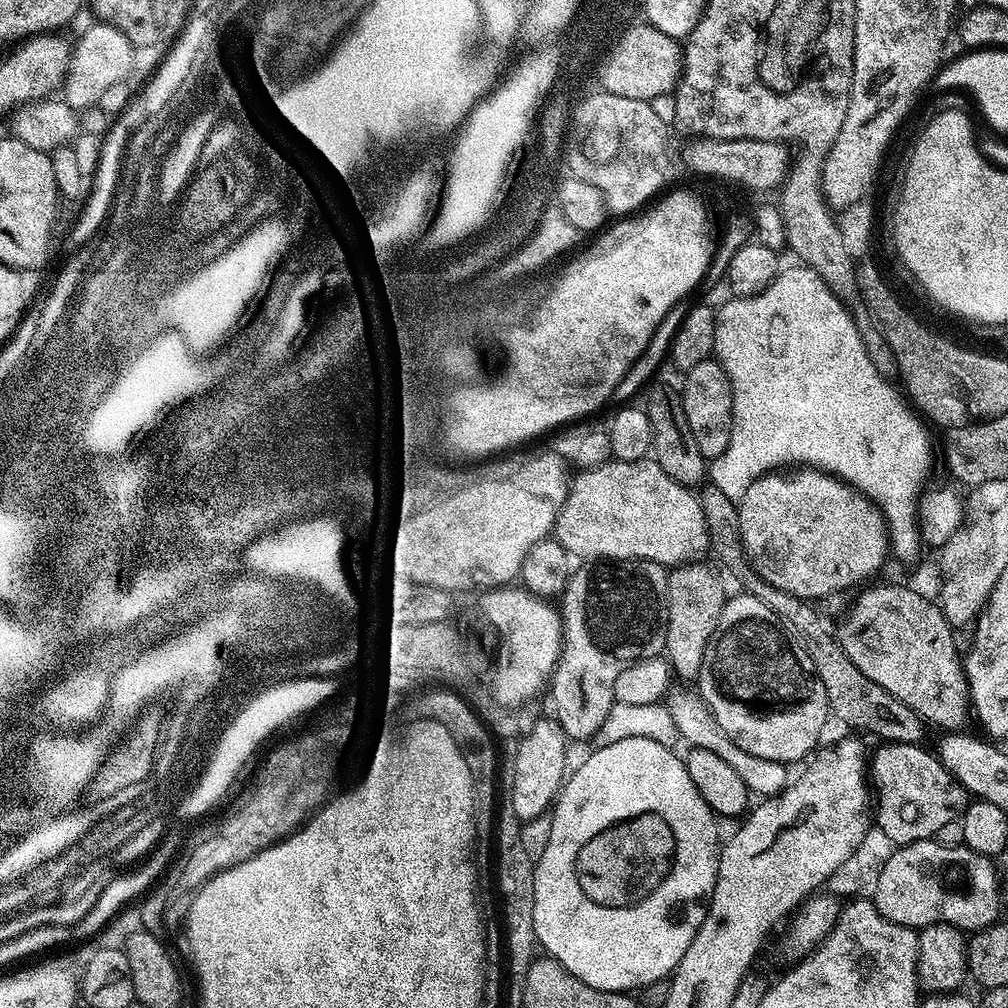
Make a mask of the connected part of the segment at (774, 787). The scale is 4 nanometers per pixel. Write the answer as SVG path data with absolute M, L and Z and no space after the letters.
M680 696L676 701L671 701L670 704L674 714L674 722L678 726L681 737L685 741L688 739L689 745L702 750L714 750L714 754L718 754L718 758L726 758L726 763L740 775L742 782L746 782L748 791L753 797L767 798L780 795L790 783L789 765L779 764L770 758L751 756L746 754L746 750L734 746L730 734L726 734L726 730L722 730L722 726L718 726L714 714L709 710L703 699L693 696Z

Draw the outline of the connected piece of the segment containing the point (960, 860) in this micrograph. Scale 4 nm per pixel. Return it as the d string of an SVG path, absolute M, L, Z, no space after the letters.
M934 838L919 840L913 844L902 844L893 851L890 862L882 866L874 903L890 922L907 928L919 930L928 924L953 924L965 933L975 934L1001 919L1000 880L996 877L996 868L992 864L995 863L991 856L978 854L967 846L947 848Z

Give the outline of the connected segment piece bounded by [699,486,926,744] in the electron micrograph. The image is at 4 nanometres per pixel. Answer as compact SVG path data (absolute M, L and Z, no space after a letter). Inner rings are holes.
M708 486L699 493L700 505L706 514L708 533L712 538L711 551L720 558L721 562L740 579L740 584L749 596L756 596L782 622L792 629L795 635L804 642L805 648L812 656L814 670L818 670L818 678L822 678L822 686L826 686L828 710L833 717L836 716L844 724L857 728L860 732L873 732L884 742L893 744L920 744L925 723L910 706L898 702L889 692L882 690L878 682L870 682L850 658L846 658L846 650L842 650L840 639L836 636L834 620L824 612L816 609L815 603L802 599L801 596L790 594L786 590L778 590L774 585L767 584L752 567L749 557L744 550L744 542L740 538L740 509L737 501L726 498L722 490ZM705 490L705 492L703 492Z

